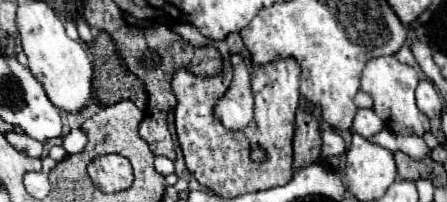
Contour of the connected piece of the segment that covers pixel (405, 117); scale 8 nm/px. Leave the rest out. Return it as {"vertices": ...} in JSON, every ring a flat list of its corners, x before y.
{"vertices":[[393,55,377,57,367,61,361,75,361,91,365,91,373,99,373,111,385,123,385,127,397,135,425,135,429,127,427,115,423,115,415,105,415,89,419,77,413,67,399,63]]}

